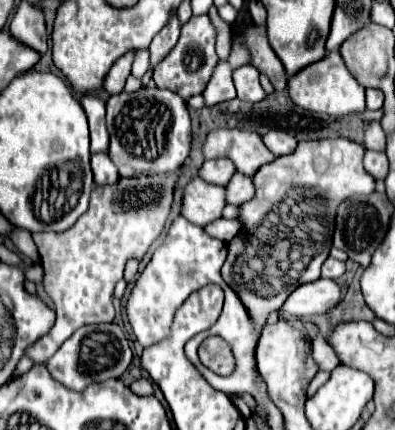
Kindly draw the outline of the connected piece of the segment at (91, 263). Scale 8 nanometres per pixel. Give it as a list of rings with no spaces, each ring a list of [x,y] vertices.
[[[183,169],[169,171],[169,173],[159,173],[159,175],[141,175],[141,177],[121,177],[113,185],[101,185],[95,187],[91,193],[91,207],[87,213],[83,213],[69,231],[63,233],[33,233],[33,241],[39,249],[41,255],[41,265],[45,271],[43,277],[43,289],[49,295],[53,309],[57,313],[57,321],[45,339],[39,339],[27,355],[35,359],[35,363],[43,363],[55,355],[55,351],[63,345],[65,339],[69,339],[79,327],[89,325],[89,323],[111,323],[115,319],[115,307],[113,307],[113,291],[119,279],[123,279],[123,271],[129,259],[141,261],[151,247],[151,243],[163,233],[167,217],[171,213],[171,203],[173,203],[173,191],[175,183]]]

